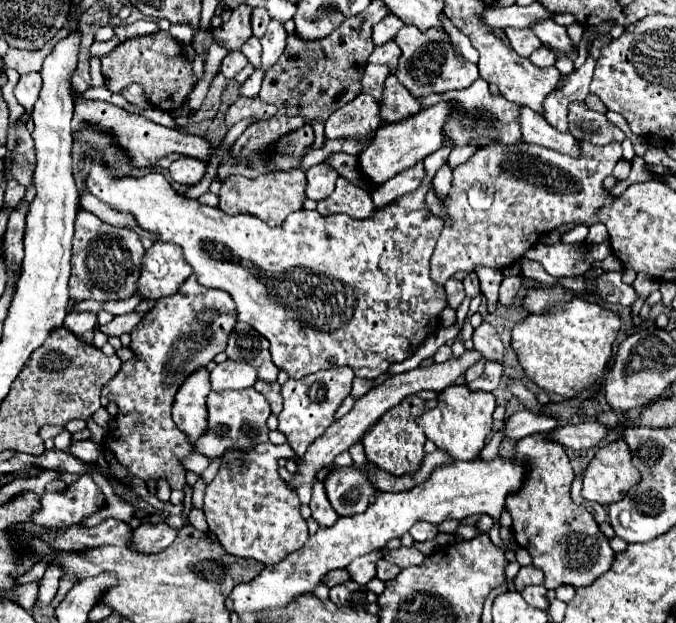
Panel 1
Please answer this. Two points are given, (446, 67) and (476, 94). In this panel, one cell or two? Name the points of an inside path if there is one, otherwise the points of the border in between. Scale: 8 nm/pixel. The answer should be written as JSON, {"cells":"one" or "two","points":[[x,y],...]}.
{"cells":"two","points":[[420,103],[429,95],[439,96],[451,93],[451,91],[467,88],[481,77]]}

